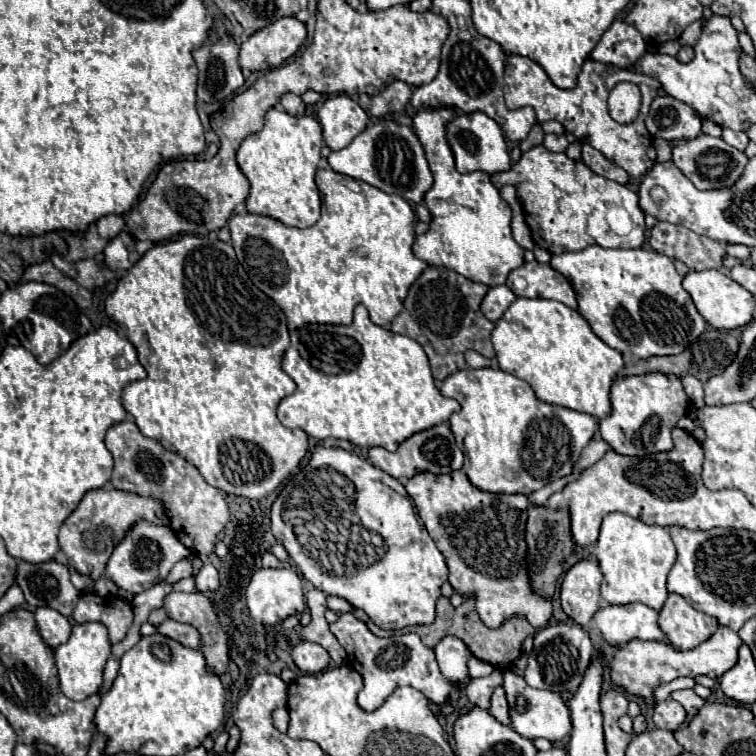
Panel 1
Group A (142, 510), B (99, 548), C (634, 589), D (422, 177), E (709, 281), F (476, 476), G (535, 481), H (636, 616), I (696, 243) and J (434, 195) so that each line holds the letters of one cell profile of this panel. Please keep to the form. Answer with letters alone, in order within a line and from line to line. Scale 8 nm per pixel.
A B
C
D
E
F G
H
I
J

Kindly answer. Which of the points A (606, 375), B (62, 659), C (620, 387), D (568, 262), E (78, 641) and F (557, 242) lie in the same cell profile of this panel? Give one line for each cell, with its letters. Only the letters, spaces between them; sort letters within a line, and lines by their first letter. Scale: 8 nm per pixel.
A
B E
C
D
F

